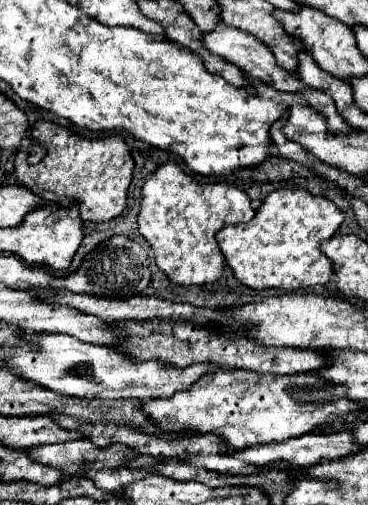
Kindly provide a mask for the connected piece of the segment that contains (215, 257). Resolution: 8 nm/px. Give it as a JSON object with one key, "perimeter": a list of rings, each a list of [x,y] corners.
{"perimeter":[[[166,161],[144,179],[138,231],[150,243],[158,267],[178,285],[204,285],[220,277],[224,255],[216,243],[216,231],[230,223],[248,223],[254,217],[250,197],[230,183],[198,183],[184,169]]]}

